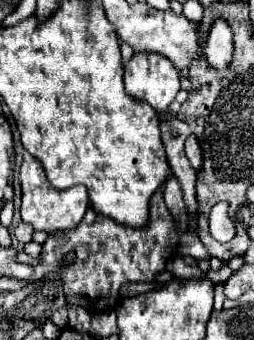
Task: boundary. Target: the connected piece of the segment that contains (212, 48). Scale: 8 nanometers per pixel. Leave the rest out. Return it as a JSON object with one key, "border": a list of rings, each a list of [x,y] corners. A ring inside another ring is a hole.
{"border":[[[215,20],[207,46],[203,48],[203,54],[213,68],[225,68],[231,62],[233,56],[233,32],[229,30],[229,24],[225,20]]]}

